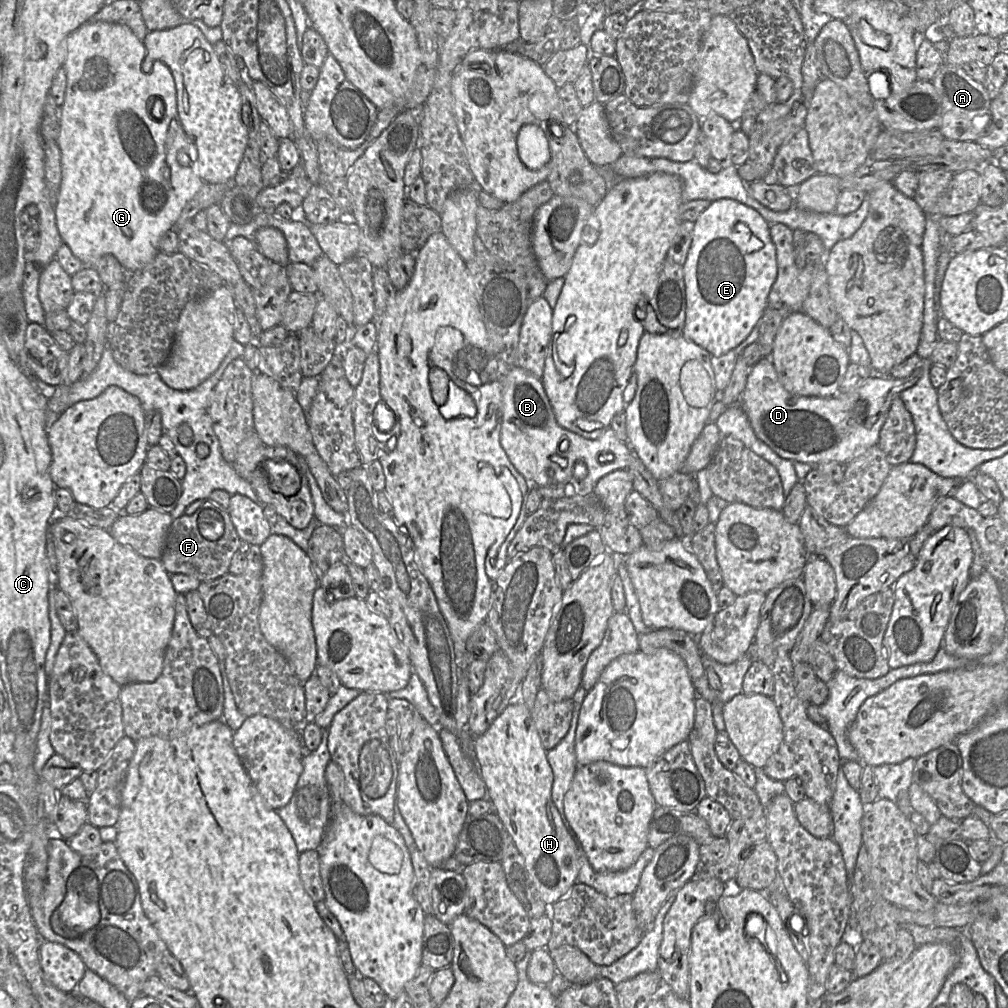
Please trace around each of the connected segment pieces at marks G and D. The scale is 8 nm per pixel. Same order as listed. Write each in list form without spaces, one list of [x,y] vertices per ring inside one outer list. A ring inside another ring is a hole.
[[[89,21],[82,26],[80,26],[77,30],[72,32],[66,39],[66,49],[67,49],[67,57],[63,64],[63,68],[66,72],[67,77],[67,85],[66,85],[66,91],[65,91],[65,98],[64,103],[59,109],[59,120],[60,120],[60,131],[57,138],[57,144],[60,148],[60,164],[61,164],[61,184],[60,184],[60,190],[59,190],[59,196],[57,200],[57,204],[55,205],[55,219],[56,219],[56,226],[58,228],[60,237],[62,239],[62,242],[66,244],[72,254],[77,257],[84,266],[86,267],[92,267],[97,259],[104,255],[113,255],[119,263],[123,266],[123,268],[128,273],[133,273],[139,269],[142,269],[147,264],[149,264],[155,256],[160,252],[159,249],[159,243],[162,238],[162,236],[170,230],[176,223],[179,215],[181,214],[183,208],[185,205],[194,197],[194,195],[201,189],[203,184],[205,183],[198,175],[197,171],[195,170],[195,163],[194,168],[192,166],[181,166],[177,161],[177,152],[181,149],[183,149],[188,154],[188,149],[191,149],[191,140],[187,136],[187,134],[184,132],[183,127],[181,125],[178,112],[177,112],[177,100],[176,100],[176,88],[175,88],[175,82],[174,78],[172,76],[172,73],[170,69],[161,61],[159,60],[151,60],[148,58],[148,55],[146,55],[146,48],[142,41],[140,41],[135,34],[131,31],[131,29],[125,25],[122,24],[116,24],[116,23],[108,23],[108,22],[101,22],[101,21]],[[156,99],[161,99],[163,102],[163,115],[160,119],[155,118],[151,110],[153,109],[153,105]]]
[[[763,357],[751,369],[745,389],[738,405],[745,412],[756,437],[768,445],[778,456],[793,462],[811,464],[838,462],[846,464],[862,454],[866,449],[877,445],[880,430],[885,423],[894,398],[913,386],[922,376],[921,360],[913,372],[905,378],[893,378],[885,374],[875,374],[860,387],[850,393],[836,393],[831,397],[808,397],[794,395],[781,384],[770,357]]]

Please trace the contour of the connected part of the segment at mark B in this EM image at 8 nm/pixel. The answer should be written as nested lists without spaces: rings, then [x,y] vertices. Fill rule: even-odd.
[[[517,364],[510,367],[502,391],[500,444],[515,469],[525,478],[528,488],[529,482],[535,487],[571,484],[575,487],[572,492],[584,496],[602,477],[618,469],[628,469],[635,454],[628,443],[618,439],[611,427],[594,440],[562,428],[556,421],[542,380]],[[553,455],[564,458],[567,466],[562,468],[553,461]],[[577,462],[583,462],[588,469],[583,480],[573,476]]]

